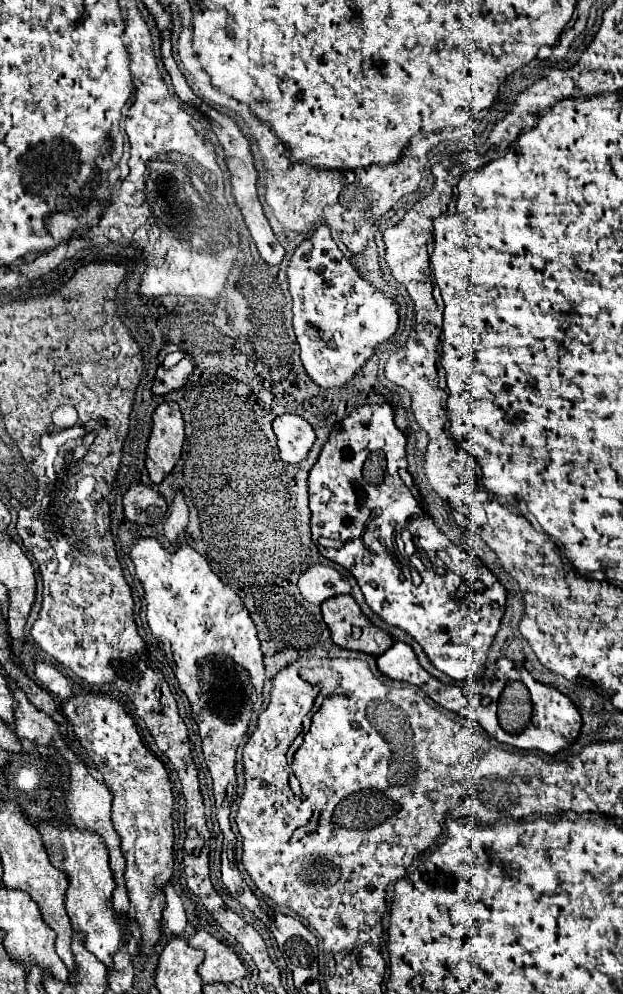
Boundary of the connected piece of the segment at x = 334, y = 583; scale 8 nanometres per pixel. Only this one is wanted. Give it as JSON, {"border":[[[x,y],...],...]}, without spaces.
{"border":[[[311,565],[299,577],[297,585],[301,589],[301,595],[313,605],[321,605],[329,597],[351,591],[349,581],[345,577],[341,577],[339,571],[335,571],[333,567],[327,567],[327,565]]]}

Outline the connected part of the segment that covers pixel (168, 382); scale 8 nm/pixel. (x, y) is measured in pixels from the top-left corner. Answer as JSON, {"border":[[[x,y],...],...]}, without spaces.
{"border":[[[185,355],[171,369],[165,369],[163,365],[159,365],[157,375],[155,375],[155,383],[153,383],[153,393],[155,395],[165,395],[165,393],[171,393],[171,391],[183,387],[191,373],[193,373],[193,361],[191,361],[189,355]]]}

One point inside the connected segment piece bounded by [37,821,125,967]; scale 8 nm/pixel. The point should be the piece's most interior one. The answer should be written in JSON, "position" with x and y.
{"position":[81,855]}

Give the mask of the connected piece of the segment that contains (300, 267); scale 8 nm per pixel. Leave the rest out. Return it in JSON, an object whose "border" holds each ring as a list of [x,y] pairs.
{"border":[[[325,225],[317,227],[309,239],[295,247],[287,267],[287,279],[303,367],[319,387],[343,387],[375,353],[375,347],[393,337],[399,321],[397,301],[361,277]]]}

